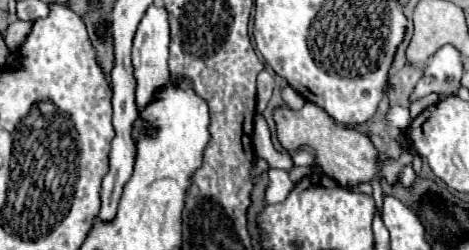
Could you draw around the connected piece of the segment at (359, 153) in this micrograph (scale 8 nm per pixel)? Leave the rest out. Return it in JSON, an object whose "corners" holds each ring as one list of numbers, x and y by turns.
{"corners":[[305,103,303,109,293,111,289,107,275,109,275,123,277,123,277,137,281,145,287,151,295,151,303,145,309,145,317,153,319,167,339,181,341,185,359,185,359,183,371,183,373,179,387,181,389,185,395,185,399,181,401,171,405,169,405,163,401,159,381,159,375,145,369,141,369,137,361,135,359,131,351,127,337,125,325,109,313,103]]}

